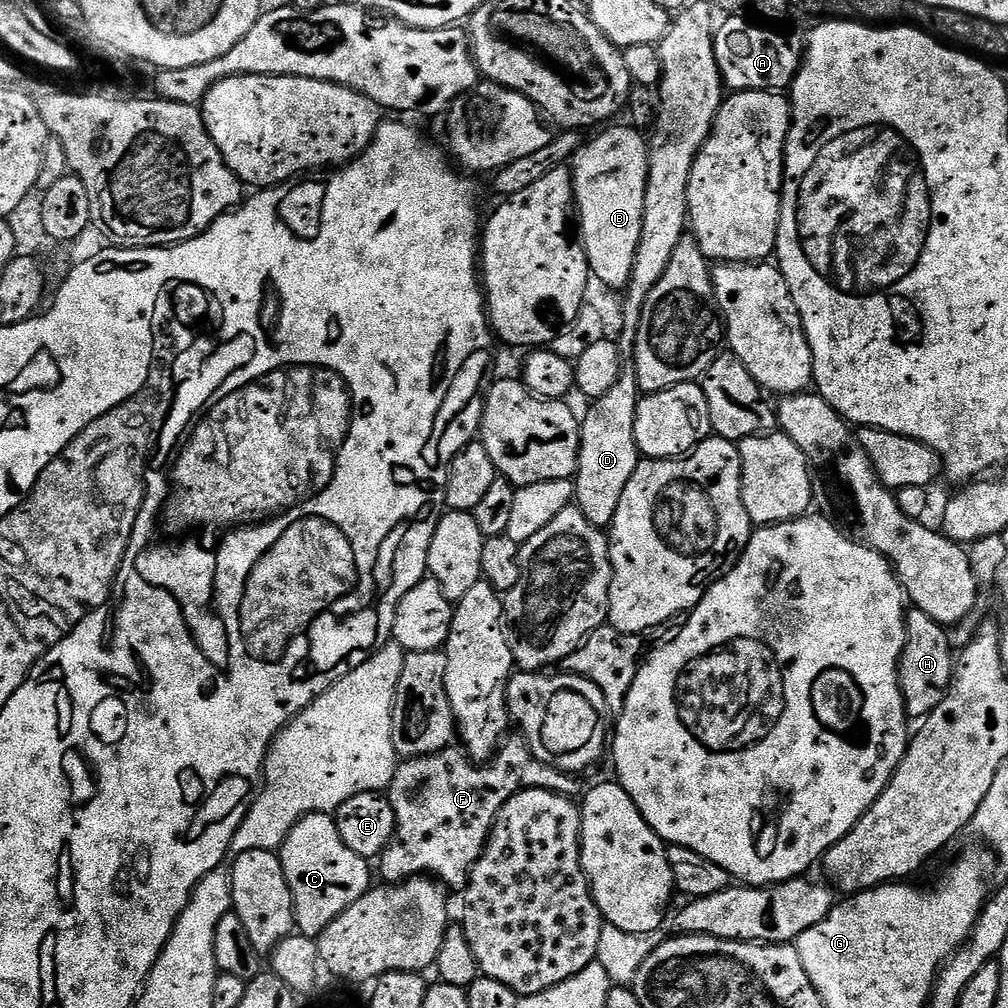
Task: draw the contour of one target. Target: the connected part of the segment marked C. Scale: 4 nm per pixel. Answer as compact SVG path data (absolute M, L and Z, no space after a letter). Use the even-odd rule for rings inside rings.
M327 812L303 816L280 845L278 855L290 886L296 915L295 931L301 936L320 937L338 914L358 902L358 898L365 896L374 884L373 869L372 872L368 869L369 861L354 854L354 850L342 842L335 819Z

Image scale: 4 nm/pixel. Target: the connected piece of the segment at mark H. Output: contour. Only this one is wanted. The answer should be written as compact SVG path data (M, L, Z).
M912 608L904 617L904 649L900 655L900 693L904 699L904 711L913 721L923 721L946 698L948 687L952 684L954 671L954 648L948 637L949 629L943 624L934 622L930 614Z

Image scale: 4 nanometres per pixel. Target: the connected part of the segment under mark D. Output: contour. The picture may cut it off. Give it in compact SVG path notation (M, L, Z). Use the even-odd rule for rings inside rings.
M632 366L621 367L620 377L602 398L591 401L587 406L588 413L582 416L580 426L580 461L574 477L574 504L594 522L594 526L607 529L611 525L614 514L618 510L618 502L622 502L622 490L626 490L626 482L634 474L634 470L642 463L642 457L634 438L634 418L636 417L636 401L641 395L640 386L636 383L636 369Z

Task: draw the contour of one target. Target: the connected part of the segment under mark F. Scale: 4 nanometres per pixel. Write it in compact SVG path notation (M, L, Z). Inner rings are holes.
M523 738L505 739L492 759L487 762L474 762L471 756L456 746L449 746L438 754L419 756L413 760L401 759L396 765L394 778L386 789L388 801L394 810L396 829L392 841L378 857L379 879L381 876L384 879L381 881L388 884L400 884L414 876L427 874L449 889L463 890L468 885L468 873L478 862L484 847L488 845L488 835L492 833L496 815L507 800L514 798L514 794L524 788L541 788L560 792L563 796L575 797L576 780L575 775L562 773L533 758L532 751Z

